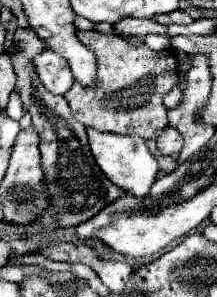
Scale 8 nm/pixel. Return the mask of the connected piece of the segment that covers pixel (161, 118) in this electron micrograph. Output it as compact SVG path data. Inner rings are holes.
M78 32L84 46L96 52L98 58L98 82L92 88L84 88L78 82L66 94L70 110L78 122L86 128L120 130L120 134L138 134L142 138L154 138L168 126L166 108L162 98L178 82L178 60L174 50L154 52L148 46L132 48L120 36L108 36L100 32Z

